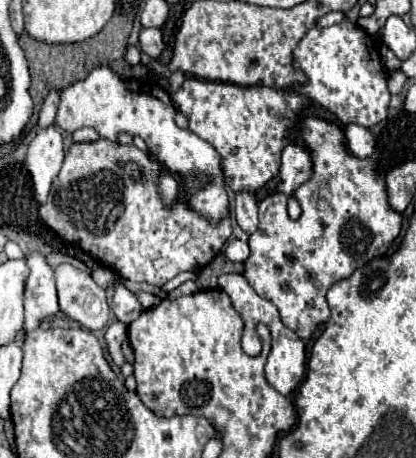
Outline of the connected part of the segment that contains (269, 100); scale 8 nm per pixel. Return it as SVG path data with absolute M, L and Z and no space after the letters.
M188 77L178 91L170 93L170 97L176 111L188 117L188 129L220 153L224 179L230 189L248 189L252 193L278 175L280 153L290 143L292 119L296 119L296 113L308 103L306 97L286 93L284 89L262 85L240 87L234 83L202 81L196 77Z

